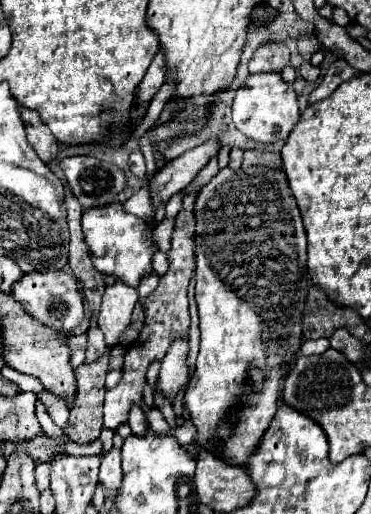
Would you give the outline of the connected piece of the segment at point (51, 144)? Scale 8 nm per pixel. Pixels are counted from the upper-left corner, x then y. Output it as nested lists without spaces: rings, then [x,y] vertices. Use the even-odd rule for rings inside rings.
[[[21,106],[21,120],[25,122],[25,134],[29,138],[29,144],[39,154],[39,158],[45,162],[55,160],[57,150],[59,150],[59,142],[53,138],[51,130],[41,122],[39,114],[35,110]]]

